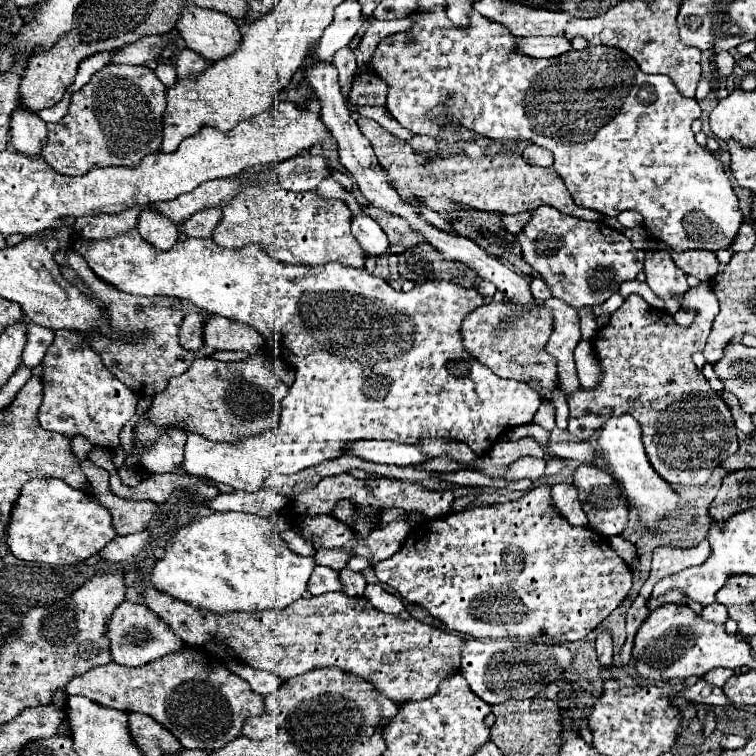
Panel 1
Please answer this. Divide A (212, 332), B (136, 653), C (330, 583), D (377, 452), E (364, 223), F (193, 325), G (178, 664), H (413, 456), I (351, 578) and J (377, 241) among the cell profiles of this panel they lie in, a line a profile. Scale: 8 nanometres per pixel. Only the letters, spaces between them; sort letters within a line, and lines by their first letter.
A
B
C
D H
E J
F
G
I

